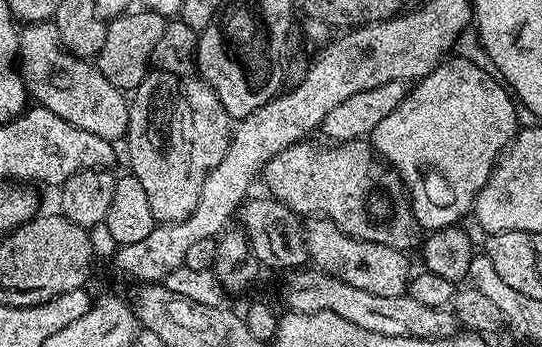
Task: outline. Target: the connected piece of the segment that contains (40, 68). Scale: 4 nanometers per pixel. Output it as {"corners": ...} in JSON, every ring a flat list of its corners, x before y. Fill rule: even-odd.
{"corners":[[51,21,29,22,19,35,18,69,39,105,86,132,94,132,94,136,117,140,127,135,130,102,125,91,114,88,89,59,68,53]]}

